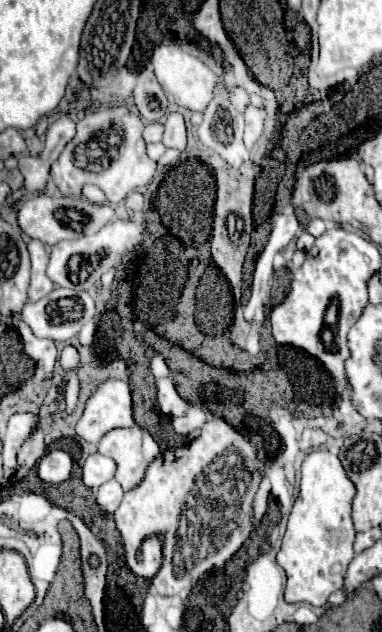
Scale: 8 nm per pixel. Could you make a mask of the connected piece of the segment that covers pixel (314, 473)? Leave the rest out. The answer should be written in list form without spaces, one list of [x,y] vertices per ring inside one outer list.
[[[314,450],[302,462],[300,494],[292,506],[288,528],[278,552],[278,564],[286,572],[286,602],[324,606],[332,592],[342,590],[342,580],[354,558],[352,526],[354,484],[348,480],[336,454]]]

